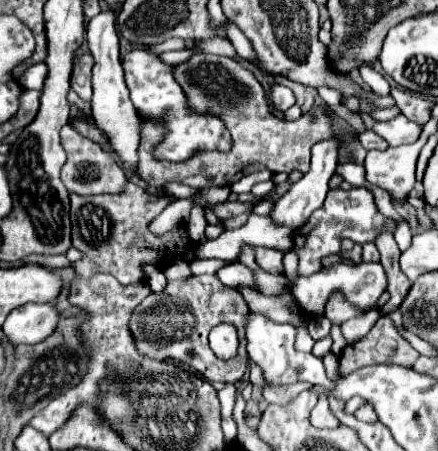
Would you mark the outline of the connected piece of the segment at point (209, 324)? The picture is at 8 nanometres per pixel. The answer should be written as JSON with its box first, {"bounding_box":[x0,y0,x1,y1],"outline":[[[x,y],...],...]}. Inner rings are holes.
{"bounding_box":[130,275,248,383],"outline":[[[200,275],[190,277],[188,281],[172,281],[168,283],[164,293],[152,293],[146,297],[132,313],[130,329],[136,337],[138,351],[152,357],[152,359],[176,359],[182,363],[188,363],[198,373],[204,375],[206,381],[214,383],[236,383],[242,379],[246,371],[246,337],[244,337],[244,325],[248,317],[248,305],[244,297],[226,285],[218,281],[216,275]],[[221,323],[230,323],[238,329],[238,357],[232,357],[230,361],[222,361],[214,355],[214,351],[208,345],[208,333]]]}

